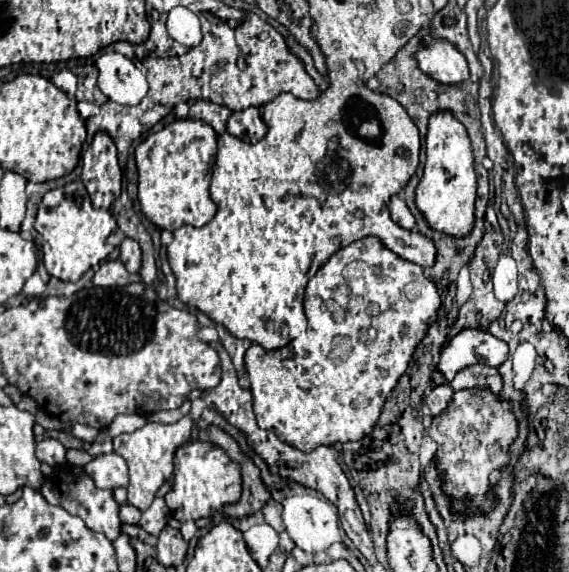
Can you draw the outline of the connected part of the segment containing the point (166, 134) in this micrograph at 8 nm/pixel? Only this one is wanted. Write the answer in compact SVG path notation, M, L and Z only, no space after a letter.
M177 119L145 137L135 149L139 173L139 203L143 215L159 229L175 231L183 225L207 225L217 205L209 197L211 173L217 155L217 135L205 121Z

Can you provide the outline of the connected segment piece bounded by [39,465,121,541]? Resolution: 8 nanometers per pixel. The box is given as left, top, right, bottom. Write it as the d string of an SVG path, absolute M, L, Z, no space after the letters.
M63 465L63 467L55 469L53 475L45 479L45 483L41 485L39 493L41 493L51 505L59 505L59 507L67 509L71 515L81 517L91 531L105 533L105 537L107 537L109 541L115 541L115 539L121 535L119 505L117 505L117 501L113 499L113 491L99 489L99 487L93 483L93 479L85 473L83 467Z

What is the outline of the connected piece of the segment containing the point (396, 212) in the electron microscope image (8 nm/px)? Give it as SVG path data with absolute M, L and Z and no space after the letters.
M395 195L395 197L391 199L389 209L393 211L393 221L395 221L397 225L401 225L401 227L405 227L405 229L413 229L413 227L415 227L415 217L413 217L413 213L409 211L409 207L405 205L405 201L401 199L401 195Z

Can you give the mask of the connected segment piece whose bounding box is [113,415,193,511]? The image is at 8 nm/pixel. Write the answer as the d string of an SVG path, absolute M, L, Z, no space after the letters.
M185 415L177 423L165 425L165 423L147 423L145 427L137 429L135 433L119 435L113 439L115 453L119 453L127 465L129 465L129 503L135 505L139 511L145 511L151 501L155 499L157 489L165 483L165 477L173 475L173 455L179 445L183 445L191 437L193 419Z

